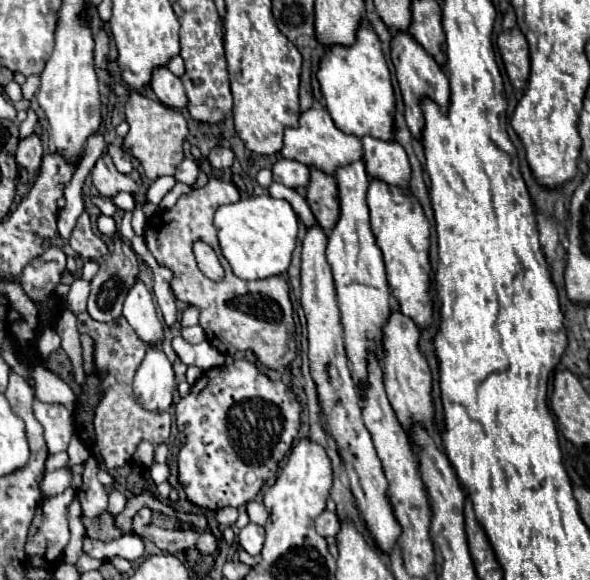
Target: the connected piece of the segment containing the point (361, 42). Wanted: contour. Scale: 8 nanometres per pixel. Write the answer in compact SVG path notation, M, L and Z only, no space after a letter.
M360 25L356 31L354 45L324 47L316 77L324 95L326 109L340 131L356 137L394 137L394 89L380 47L380 39L372 29Z

